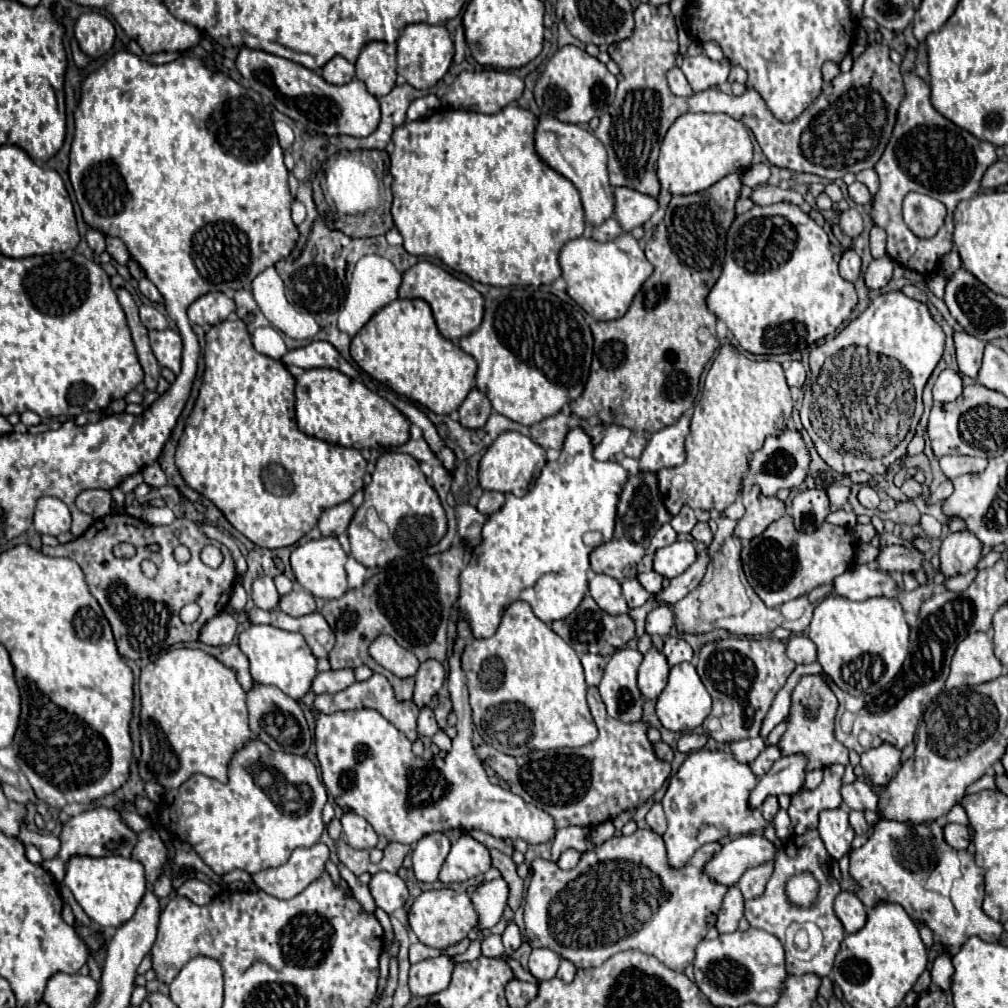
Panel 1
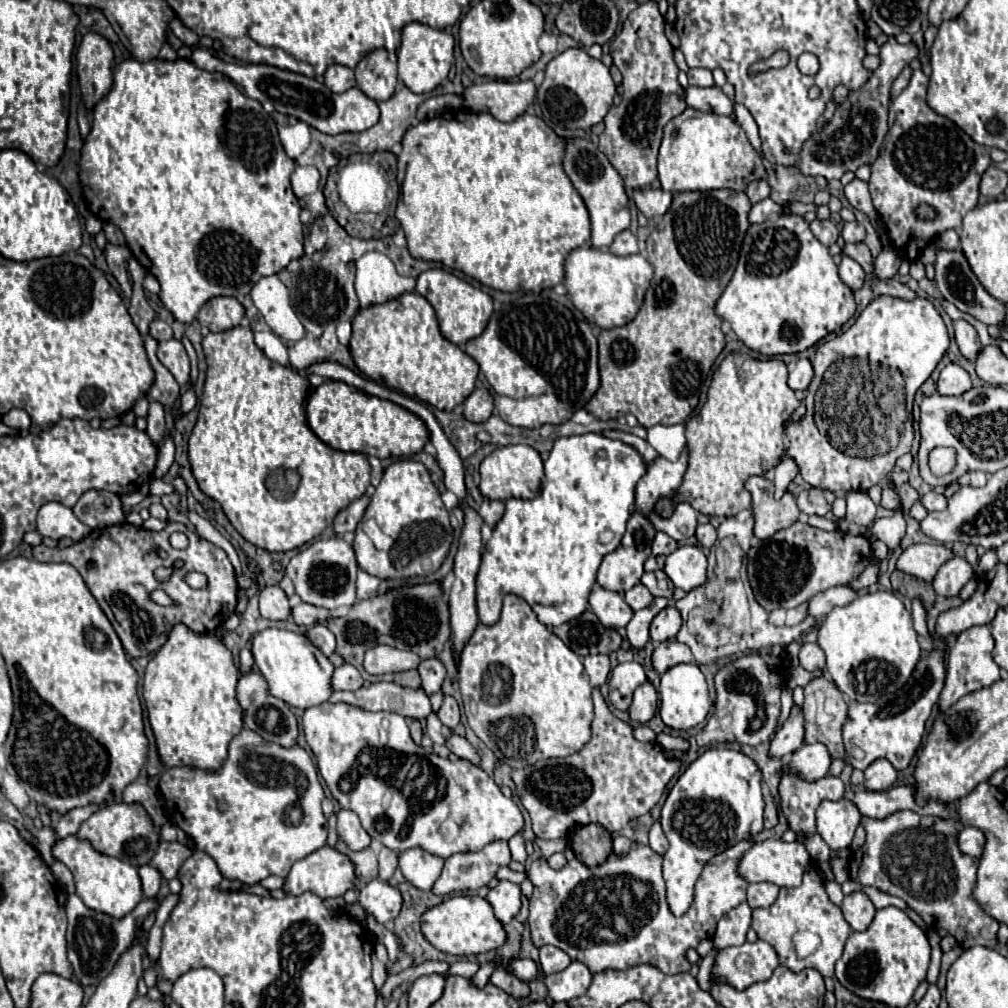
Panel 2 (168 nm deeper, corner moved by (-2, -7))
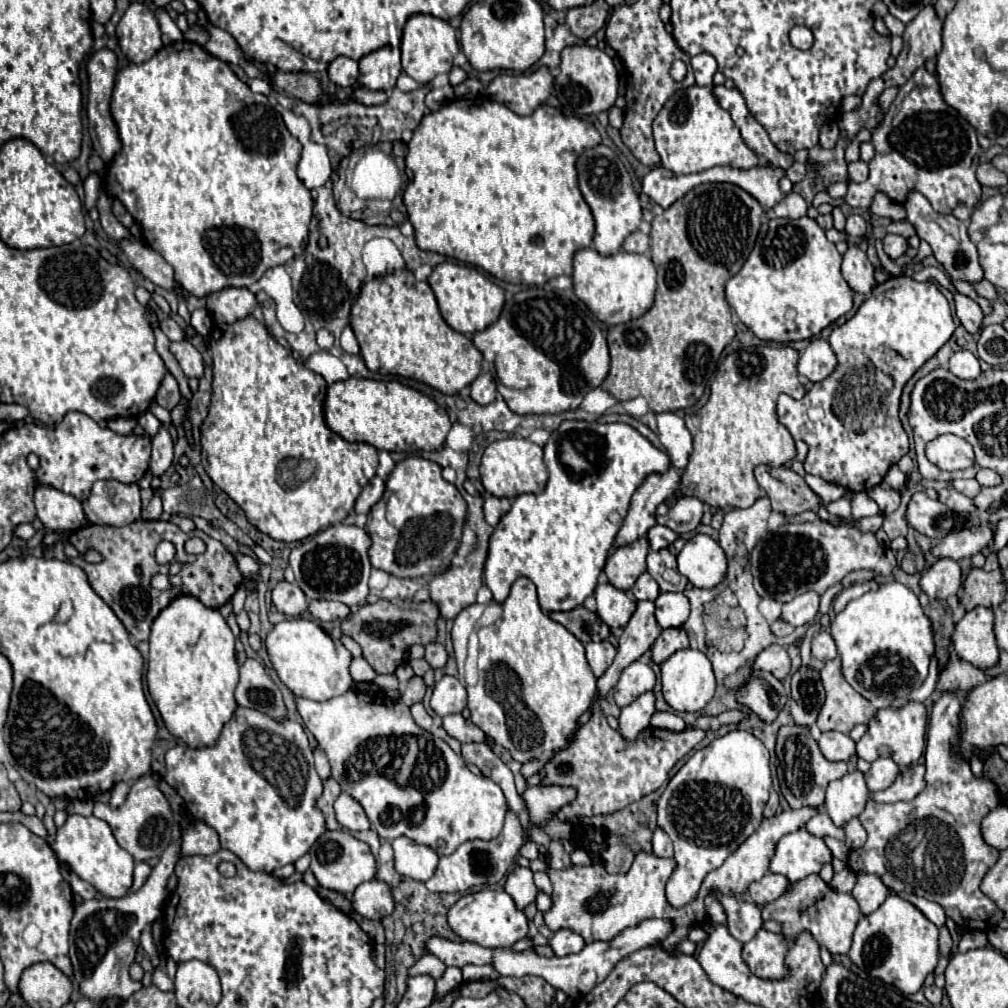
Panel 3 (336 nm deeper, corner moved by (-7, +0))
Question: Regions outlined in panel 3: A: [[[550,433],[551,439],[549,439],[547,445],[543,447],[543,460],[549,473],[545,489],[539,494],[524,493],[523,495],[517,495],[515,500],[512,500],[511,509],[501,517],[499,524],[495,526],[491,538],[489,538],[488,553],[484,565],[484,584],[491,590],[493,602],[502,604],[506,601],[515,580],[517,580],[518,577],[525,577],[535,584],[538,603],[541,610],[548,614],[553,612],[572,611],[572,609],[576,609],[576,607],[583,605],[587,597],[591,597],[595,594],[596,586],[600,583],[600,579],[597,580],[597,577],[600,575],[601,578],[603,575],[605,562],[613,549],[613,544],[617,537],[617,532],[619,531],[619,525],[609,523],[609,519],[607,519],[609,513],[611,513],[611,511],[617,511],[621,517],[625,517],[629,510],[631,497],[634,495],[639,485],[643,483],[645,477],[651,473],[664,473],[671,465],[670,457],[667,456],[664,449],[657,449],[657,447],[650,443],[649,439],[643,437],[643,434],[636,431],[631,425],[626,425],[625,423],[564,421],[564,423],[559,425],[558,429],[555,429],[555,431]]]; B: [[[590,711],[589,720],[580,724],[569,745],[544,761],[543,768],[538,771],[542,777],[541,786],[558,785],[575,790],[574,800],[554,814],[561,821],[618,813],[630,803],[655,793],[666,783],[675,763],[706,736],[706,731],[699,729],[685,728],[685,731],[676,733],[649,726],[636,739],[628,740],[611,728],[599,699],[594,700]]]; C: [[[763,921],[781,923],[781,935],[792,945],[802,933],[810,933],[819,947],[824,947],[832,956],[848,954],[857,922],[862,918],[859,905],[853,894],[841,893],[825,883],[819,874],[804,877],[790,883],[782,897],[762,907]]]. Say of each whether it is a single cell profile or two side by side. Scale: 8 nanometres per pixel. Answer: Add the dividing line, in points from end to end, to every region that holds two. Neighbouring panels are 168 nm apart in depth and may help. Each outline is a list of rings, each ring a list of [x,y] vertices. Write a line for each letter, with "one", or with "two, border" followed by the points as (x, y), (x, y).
A: one
B: one
C: one

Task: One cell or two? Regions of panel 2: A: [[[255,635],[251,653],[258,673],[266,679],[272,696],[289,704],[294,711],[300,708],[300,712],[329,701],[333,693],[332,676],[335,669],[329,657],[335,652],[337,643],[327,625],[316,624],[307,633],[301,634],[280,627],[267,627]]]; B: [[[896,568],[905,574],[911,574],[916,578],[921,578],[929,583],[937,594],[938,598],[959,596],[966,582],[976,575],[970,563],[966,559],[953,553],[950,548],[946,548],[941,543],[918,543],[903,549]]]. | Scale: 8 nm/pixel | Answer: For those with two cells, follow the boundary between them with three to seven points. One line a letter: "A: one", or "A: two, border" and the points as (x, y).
A: two, border (306, 633), (305, 635), (328, 657)
B: two, border (955, 555), (937, 570), (930, 584)

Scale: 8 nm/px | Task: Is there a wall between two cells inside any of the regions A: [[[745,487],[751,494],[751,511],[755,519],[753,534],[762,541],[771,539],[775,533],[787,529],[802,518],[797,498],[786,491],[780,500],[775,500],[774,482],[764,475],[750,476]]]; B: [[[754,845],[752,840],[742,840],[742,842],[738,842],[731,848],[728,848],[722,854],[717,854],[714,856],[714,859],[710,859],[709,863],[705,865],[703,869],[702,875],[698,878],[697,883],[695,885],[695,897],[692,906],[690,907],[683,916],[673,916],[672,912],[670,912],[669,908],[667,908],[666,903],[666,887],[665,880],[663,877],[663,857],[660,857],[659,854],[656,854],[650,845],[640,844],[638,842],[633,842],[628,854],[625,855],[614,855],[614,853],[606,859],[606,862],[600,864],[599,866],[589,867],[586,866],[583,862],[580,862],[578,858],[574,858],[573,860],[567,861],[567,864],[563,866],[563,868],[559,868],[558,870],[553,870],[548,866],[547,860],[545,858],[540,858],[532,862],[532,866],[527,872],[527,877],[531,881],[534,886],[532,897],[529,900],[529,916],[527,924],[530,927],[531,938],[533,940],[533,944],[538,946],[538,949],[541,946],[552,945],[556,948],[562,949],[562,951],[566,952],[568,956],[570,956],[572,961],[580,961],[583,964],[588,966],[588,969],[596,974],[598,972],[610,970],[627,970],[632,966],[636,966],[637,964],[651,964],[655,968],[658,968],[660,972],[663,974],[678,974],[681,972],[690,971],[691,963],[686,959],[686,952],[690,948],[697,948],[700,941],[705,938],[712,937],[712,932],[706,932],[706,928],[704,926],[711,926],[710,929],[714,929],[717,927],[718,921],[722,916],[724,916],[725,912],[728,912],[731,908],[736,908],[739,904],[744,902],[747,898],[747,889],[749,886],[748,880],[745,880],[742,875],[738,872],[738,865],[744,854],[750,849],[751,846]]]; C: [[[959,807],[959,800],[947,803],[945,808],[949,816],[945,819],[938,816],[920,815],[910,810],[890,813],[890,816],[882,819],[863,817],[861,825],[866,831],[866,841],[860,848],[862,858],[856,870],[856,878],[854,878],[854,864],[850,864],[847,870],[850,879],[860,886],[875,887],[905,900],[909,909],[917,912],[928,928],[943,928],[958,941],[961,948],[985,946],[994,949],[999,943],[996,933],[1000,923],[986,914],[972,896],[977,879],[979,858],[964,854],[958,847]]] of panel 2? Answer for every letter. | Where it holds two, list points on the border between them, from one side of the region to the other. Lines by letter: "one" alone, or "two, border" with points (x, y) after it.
A: one
B: one
C: one

